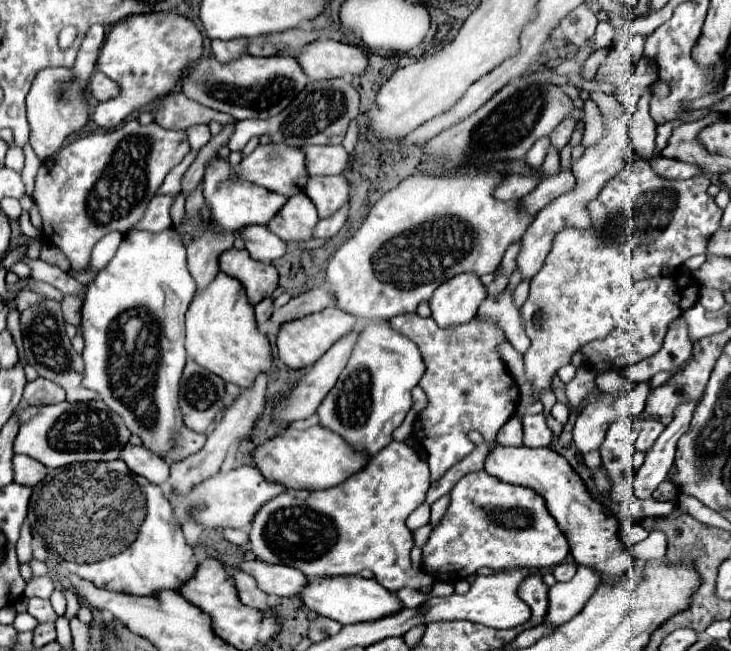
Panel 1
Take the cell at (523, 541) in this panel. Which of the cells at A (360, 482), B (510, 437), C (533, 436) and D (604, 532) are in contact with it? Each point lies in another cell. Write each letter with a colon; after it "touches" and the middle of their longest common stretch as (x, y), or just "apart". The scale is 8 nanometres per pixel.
A: touches (429, 575)
B: apart
C: apart
D: touches (537, 494)

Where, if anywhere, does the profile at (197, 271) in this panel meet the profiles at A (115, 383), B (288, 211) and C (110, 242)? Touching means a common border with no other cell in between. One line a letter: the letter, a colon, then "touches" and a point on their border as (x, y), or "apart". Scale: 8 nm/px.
A: touches (189, 271)
B: apart
C: apart

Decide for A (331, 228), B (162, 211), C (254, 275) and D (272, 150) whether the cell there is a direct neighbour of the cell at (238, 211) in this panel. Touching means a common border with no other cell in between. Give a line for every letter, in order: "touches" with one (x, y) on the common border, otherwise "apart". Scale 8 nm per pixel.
A: apart
B: apart
C: apart
D: touches (256, 184)

